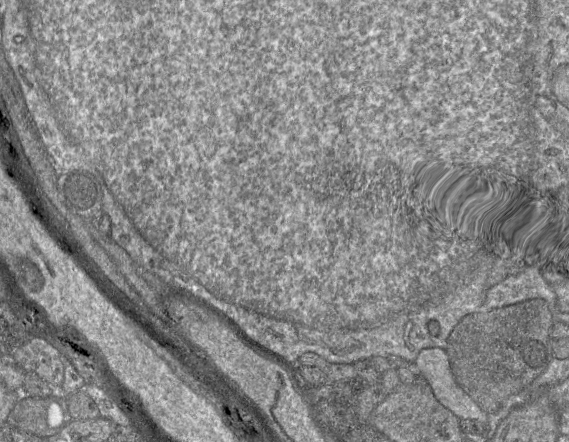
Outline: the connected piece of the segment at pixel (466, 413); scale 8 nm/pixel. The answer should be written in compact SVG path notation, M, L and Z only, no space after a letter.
M427 347L421 350L414 362L444 407L460 420L487 422L488 413L457 384L446 347Z

